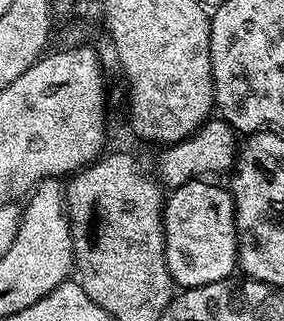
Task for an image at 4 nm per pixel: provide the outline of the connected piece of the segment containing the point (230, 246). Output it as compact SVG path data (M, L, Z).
M198 177L172 188L161 212L165 230L165 264L178 288L224 283L238 266L237 218L233 196L224 186L216 187Z

